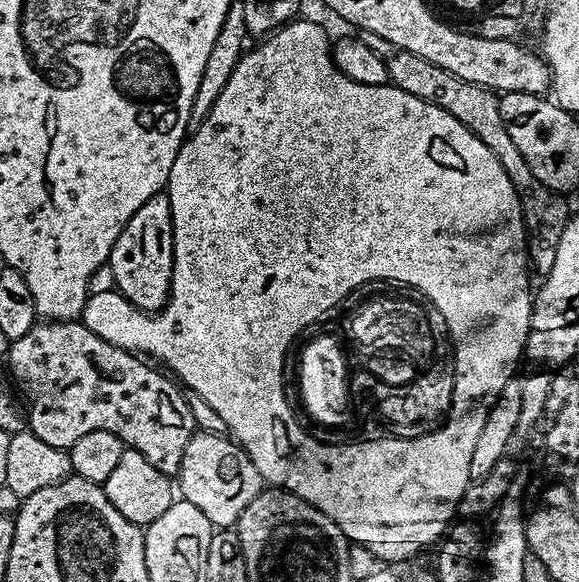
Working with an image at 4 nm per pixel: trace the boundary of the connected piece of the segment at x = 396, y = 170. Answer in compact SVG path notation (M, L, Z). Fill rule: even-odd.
M303 17L295 18L289 23L285 23L283 27L278 28L277 31L269 32L261 40L262 43L259 47L254 47L243 54L242 60L236 65L236 69L232 69L232 77L228 77L228 85L224 85L224 90L220 93L220 97L216 97L216 101L212 105L212 109L208 109L208 117L204 117L204 121L200 121L198 127L193 128L187 134L186 138L182 141L182 148L176 153L176 161L172 161L172 169L170 170L170 180L167 181L164 191L170 197L170 208L172 209L172 225L174 226L174 264L172 265L172 285L170 286L170 296L162 310L153 313L139 311L137 307L133 307L125 297L119 295L117 290L109 289L110 291L95 290L93 294L87 298L84 309L80 316L81 323L88 328L92 333L96 333L96 337L100 337L104 341L108 341L112 345L116 345L120 349L129 351L131 353L141 353L143 356L149 357L151 360L159 359L163 363L163 368L169 369L189 390L196 392L200 397L204 397L204 401L208 401L208 405L212 405L212 409L216 409L216 413L220 413L220 417L224 417L229 434L240 444L243 451L250 456L250 460L256 465L256 469L262 474L263 480L267 484L273 485L275 488L283 491L290 491L294 495L298 495L304 501L311 503L316 509L320 509L332 521L336 521L336 525L346 535L351 543L359 543L364 545L373 553L383 564L386 565L402 565L409 555L414 555L417 551L422 551L426 546L437 544L443 538L444 532L447 530L448 524L455 518L456 512L459 510L462 494L470 486L472 480L470 478L470 462L472 461L472 448L476 445L476 437L480 433L480 429L486 420L486 411L483 408L478 408L478 402L481 399L485 401L493 400L494 396L502 390L507 379L511 378L514 367L514 362L519 358L520 360L524 355L524 348L526 345L526 336L530 334L530 313L532 310L532 287L530 291L530 279L526 276L526 269L528 270L527 258L527 238L526 238L526 225L522 221L522 206L518 200L516 189L512 185L512 181L508 181L508 173L504 173L504 165L500 165L500 161L496 161L496 153L492 153L492 149L488 149L488 145L484 145L484 141L480 141L480 137L476 137L471 133L465 125L460 121L456 121L456 117L452 117L452 113L444 113L444 109L440 109L436 105L432 105L428 101L424 101L420 97L412 97L412 93L404 93L398 87L387 85L385 87L369 87L368 85L360 85L356 81L349 79L344 73L340 73L340 69L334 63L332 54L332 39L331 36L326 36L326 31L318 23L313 23L310 19L302 19ZM342 283L352 283L352 285L384 285L384 297L388 295L390 287L392 289L420 289L422 295L426 295L428 300L433 300L436 304L436 309L440 312L445 312L444 321L448 321L448 329L450 330L449 338L452 340L454 349L454 358L456 360L454 365L454 406L445 422L443 427L434 432L432 437L423 437L420 439L385 439L384 441L363 441L363 433L348 433L344 429L324 429L322 433L312 433L306 429L306 425L296 417L294 407L288 405L288 401L284 399L286 391L290 389L290 379L280 379L277 372L277 358L280 357L280 345L288 333L293 333L296 330L296 325L309 322L309 319L320 309L330 307L328 299L334 299L334 291L342 291ZM326 447L330 447L330 455L334 458L334 463L338 467L342 467L342 471L346 475L354 475L358 471L358 455L362 459L366 459L366 471L370 475L378 475L383 471L388 478L394 479L374 479L371 483L366 483L361 487L360 484L354 483L351 487L326 487Z

